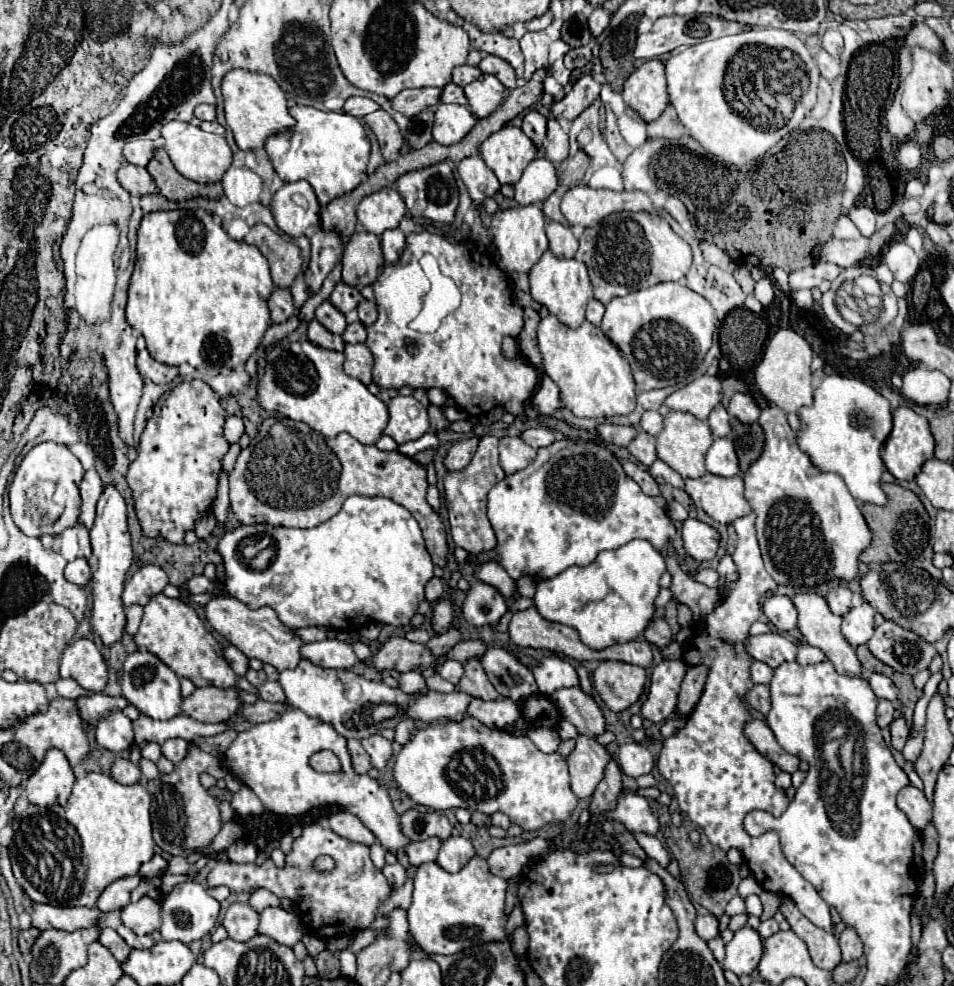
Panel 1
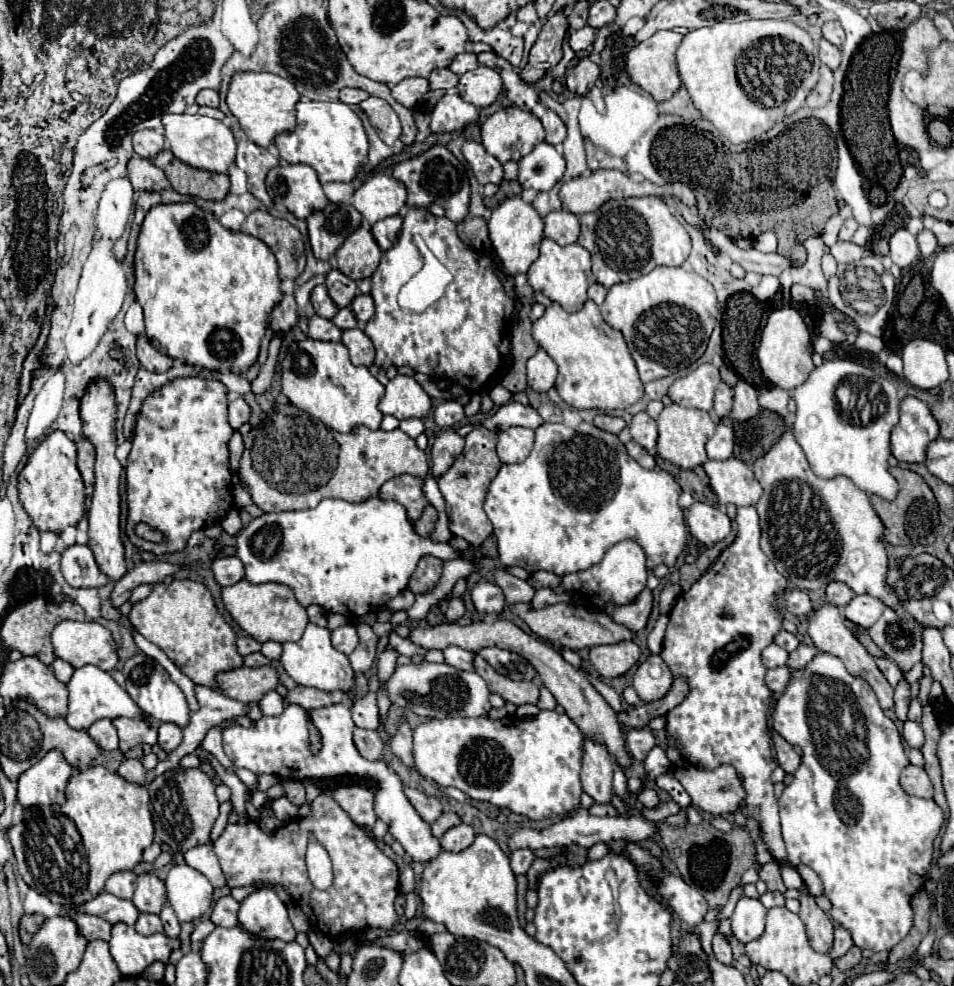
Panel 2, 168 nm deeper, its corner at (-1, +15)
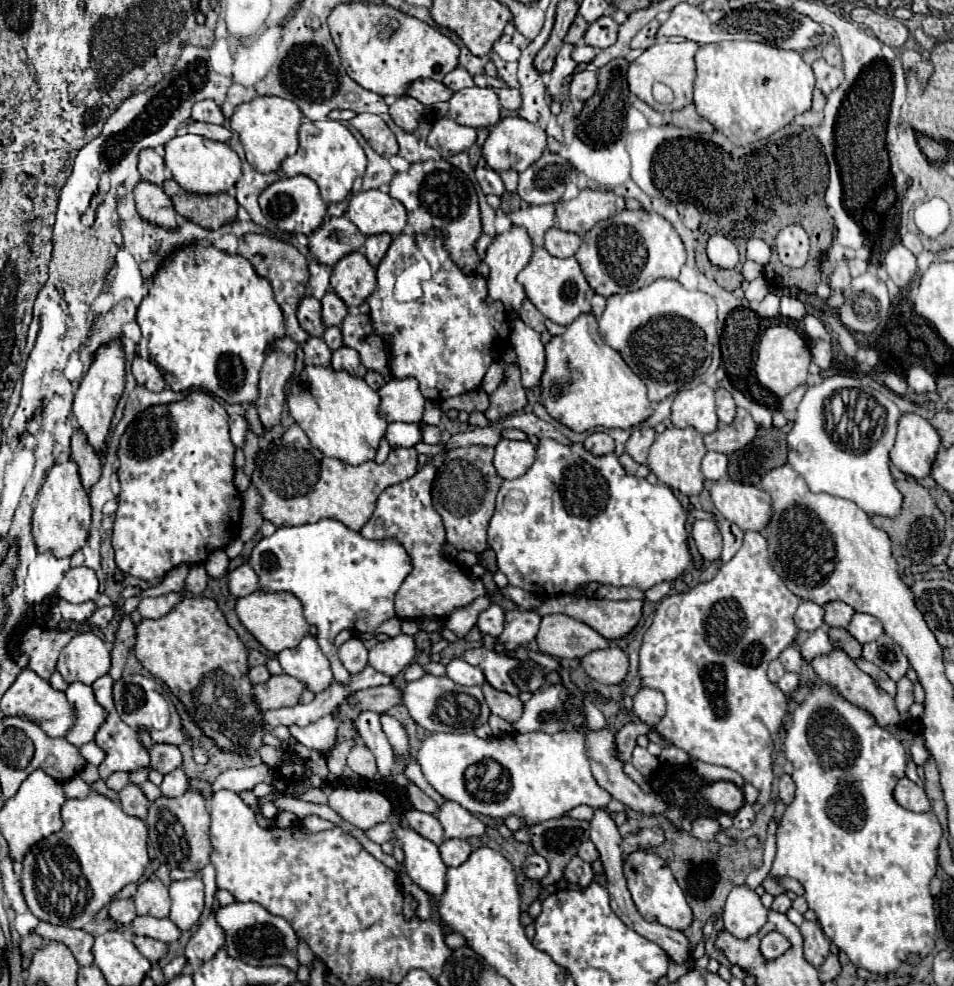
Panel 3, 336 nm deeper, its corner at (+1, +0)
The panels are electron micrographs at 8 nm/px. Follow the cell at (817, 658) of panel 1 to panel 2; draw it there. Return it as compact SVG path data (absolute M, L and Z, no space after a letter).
M800 644L794 652L790 652L788 656L788 666L794 670L794 668L802 668L806 666L814 656L816 656L816 648L814 646L806 646L806 644Z

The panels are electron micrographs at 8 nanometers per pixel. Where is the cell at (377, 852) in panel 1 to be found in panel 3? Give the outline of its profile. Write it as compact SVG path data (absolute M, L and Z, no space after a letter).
M390 821L378 823L376 827L368 829L368 831L366 831L366 835L368 835L368 839L370 839L370 841L374 841L374 843L378 843L378 845L382 845L382 843L390 841Z

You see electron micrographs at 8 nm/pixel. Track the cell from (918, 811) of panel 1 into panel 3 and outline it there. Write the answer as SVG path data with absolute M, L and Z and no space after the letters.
M902 777L894 789L894 799L898 801L898 805L902 805L904 809L910 809L914 813L926 813L930 811L930 801L924 793L924 789L920 785L916 785L914 781L910 781L908 777Z

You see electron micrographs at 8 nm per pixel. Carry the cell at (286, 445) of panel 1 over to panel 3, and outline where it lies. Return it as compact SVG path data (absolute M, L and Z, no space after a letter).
M294 423L278 441L274 441L270 449L258 451L250 483L262 497L258 513L262 515L262 519L270 521L276 527L306 525L316 523L324 517L332 517L340 519L346 527L360 531L364 523L370 519L378 495L386 487L414 477L416 471L418 451L414 447L396 447L390 451L384 463L366 461L354 467L340 459L326 457L320 449L316 449L310 443L306 433Z

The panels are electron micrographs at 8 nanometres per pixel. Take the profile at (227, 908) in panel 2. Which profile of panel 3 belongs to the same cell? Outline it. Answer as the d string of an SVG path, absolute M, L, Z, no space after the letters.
M212 913L208 919L200 923L198 931L190 937L184 953L188 961L194 961L194 959L208 961L220 947L224 947L224 939L226 939L224 929L216 923L216 915Z

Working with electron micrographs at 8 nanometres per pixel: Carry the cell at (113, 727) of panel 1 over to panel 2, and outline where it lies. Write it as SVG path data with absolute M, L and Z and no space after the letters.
M98 720L88 728L90 738L106 752L112 752L118 748L118 734L112 726L112 720Z

